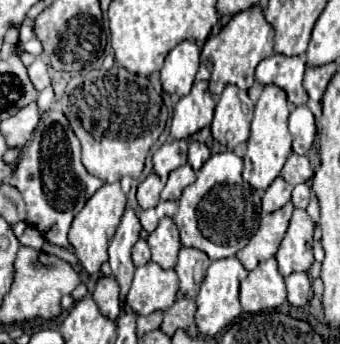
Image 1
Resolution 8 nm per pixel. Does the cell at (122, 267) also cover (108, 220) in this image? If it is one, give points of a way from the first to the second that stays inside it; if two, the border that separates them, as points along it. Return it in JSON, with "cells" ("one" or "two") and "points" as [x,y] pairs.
{"cells":"two","points":[[108,262],[108,247],[110,244],[111,234],[114,234],[117,231],[121,218],[123,217],[124,211],[126,210],[126,207]]}

